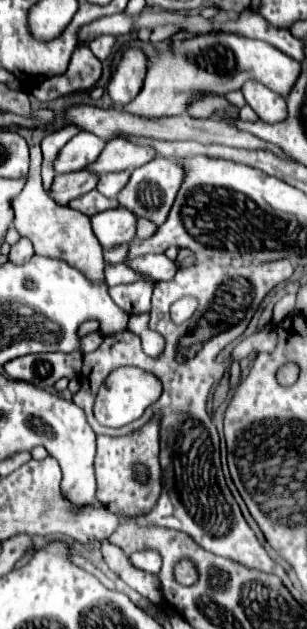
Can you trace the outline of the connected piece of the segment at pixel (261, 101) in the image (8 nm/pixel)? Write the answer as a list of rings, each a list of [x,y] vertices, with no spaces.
[[[248,81],[240,89],[244,93],[246,103],[256,111],[256,115],[266,123],[276,123],[286,119],[286,101],[282,95],[262,87],[258,81]]]

